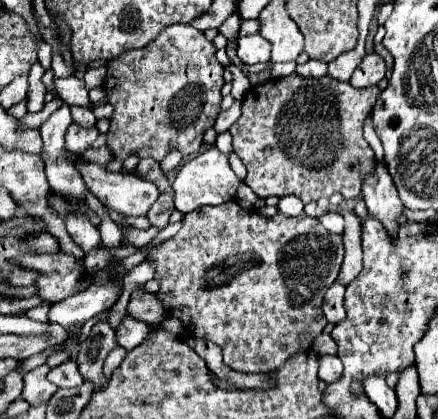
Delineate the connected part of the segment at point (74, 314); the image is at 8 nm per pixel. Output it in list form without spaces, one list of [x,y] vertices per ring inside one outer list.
[[[109,279],[105,285],[91,285],[79,295],[73,295],[69,299],[51,305],[49,321],[69,329],[75,323],[85,323],[97,313],[111,309],[119,301],[119,295],[121,289],[117,285],[117,279]]]

